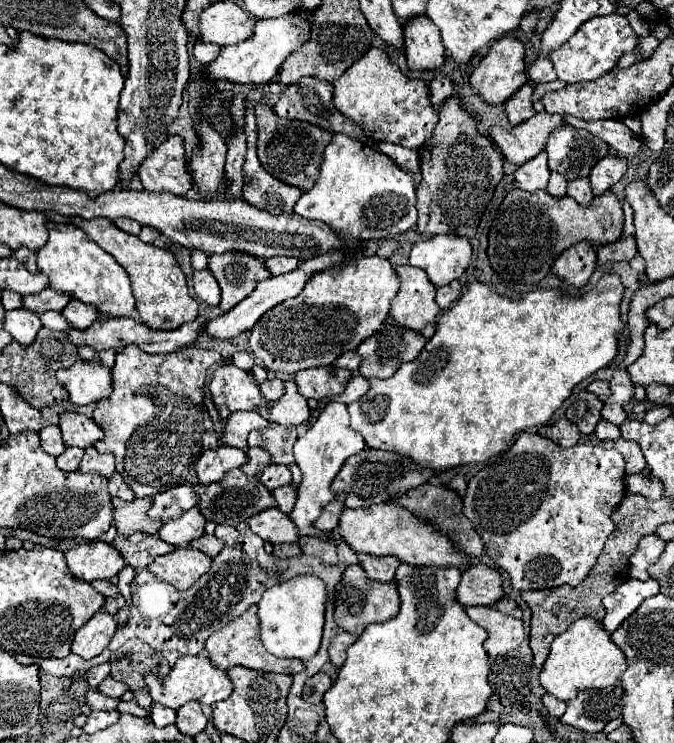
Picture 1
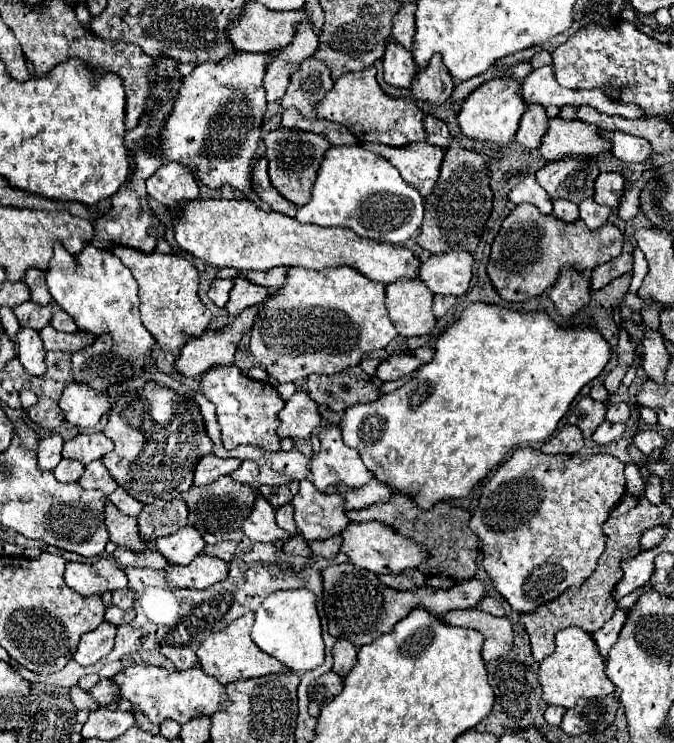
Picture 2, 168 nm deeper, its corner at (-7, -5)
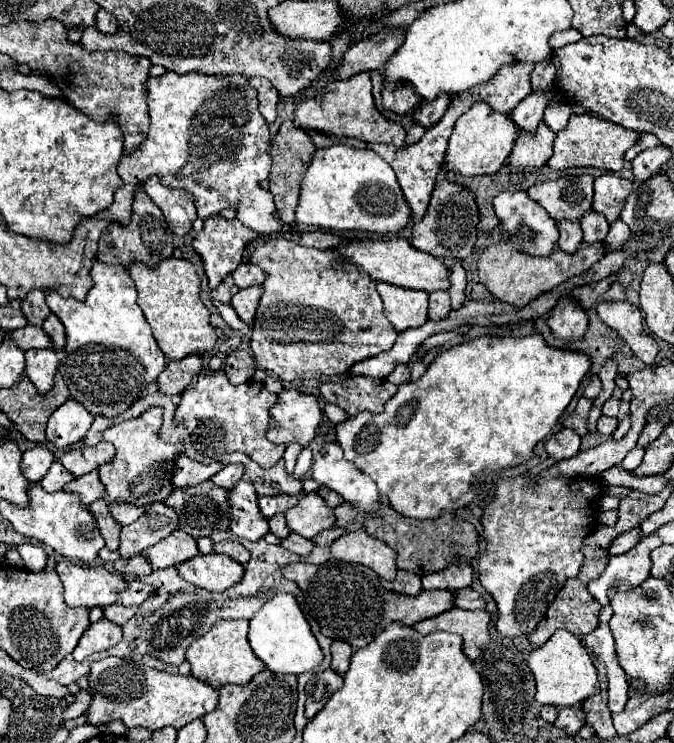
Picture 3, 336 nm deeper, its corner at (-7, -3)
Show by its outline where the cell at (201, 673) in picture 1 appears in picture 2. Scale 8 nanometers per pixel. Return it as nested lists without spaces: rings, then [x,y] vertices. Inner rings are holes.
[[[141,664],[141,666],[131,666],[123,672],[119,672],[117,676],[113,676],[113,682],[119,684],[119,696],[133,704],[131,712],[135,712],[135,710],[145,712],[149,722],[153,722],[157,726],[169,718],[179,724],[185,724],[187,720],[201,716],[201,714],[211,716],[219,710],[225,710],[231,702],[227,698],[225,686],[219,684],[213,676],[207,676],[201,666],[189,668],[183,672],[181,670],[169,672],[165,668]]]

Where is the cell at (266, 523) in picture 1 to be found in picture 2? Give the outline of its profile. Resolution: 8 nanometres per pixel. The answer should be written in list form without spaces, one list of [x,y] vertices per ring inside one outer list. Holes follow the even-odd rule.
[[[261,496],[257,498],[253,512],[245,520],[243,532],[255,542],[275,542],[289,538],[289,534],[285,530],[279,530],[275,522],[275,508],[271,508],[269,502]]]

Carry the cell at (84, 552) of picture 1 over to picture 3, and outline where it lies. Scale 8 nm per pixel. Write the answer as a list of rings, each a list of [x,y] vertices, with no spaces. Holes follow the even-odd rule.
[[[61,560],[55,570],[65,588],[65,604],[71,608],[77,608],[77,606],[107,608],[107,606],[119,602],[119,592],[123,588],[127,588],[127,582],[119,574],[111,574],[105,566],[81,566],[81,564],[73,564],[69,560]]]

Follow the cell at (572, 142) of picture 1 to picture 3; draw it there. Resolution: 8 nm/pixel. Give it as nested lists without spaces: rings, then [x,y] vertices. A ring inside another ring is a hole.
[[[565,176],[531,186],[527,196],[535,200],[553,220],[579,222],[583,212],[591,210],[593,176]]]

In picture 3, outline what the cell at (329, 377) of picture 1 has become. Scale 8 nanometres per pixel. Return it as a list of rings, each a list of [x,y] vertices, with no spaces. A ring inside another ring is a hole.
[[[341,378],[337,382],[325,382],[319,386],[323,398],[331,404],[343,408],[349,416],[355,416],[363,410],[379,414],[383,412],[385,402],[397,392],[395,384],[389,384],[383,378]]]

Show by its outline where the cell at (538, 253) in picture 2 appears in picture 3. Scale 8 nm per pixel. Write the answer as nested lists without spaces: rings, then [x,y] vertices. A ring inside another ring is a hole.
[[[505,238],[493,246],[489,246],[479,258],[479,278],[487,286],[487,290],[501,302],[511,304],[513,308],[523,308],[537,296],[553,290],[555,286],[567,282],[569,278],[587,272],[597,260],[603,258],[603,244],[581,244],[575,254],[565,254],[559,246],[547,258],[531,256],[521,252],[515,246],[515,240]]]

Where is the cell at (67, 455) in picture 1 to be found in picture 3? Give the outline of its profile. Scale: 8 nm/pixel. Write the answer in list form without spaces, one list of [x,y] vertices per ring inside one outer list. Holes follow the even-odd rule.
[[[53,462],[51,464],[51,468],[49,468],[49,472],[41,478],[41,488],[45,490],[45,492],[57,492],[57,490],[61,490],[67,482],[71,482],[73,480],[73,476],[63,468],[63,464],[59,464],[59,462]]]

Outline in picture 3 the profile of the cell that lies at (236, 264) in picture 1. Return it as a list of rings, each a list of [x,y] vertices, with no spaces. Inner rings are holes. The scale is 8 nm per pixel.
[[[249,286],[249,288],[239,290],[231,298],[231,306],[239,314],[239,318],[245,320],[249,326],[253,324],[253,316],[255,316],[255,310],[257,310],[257,304],[259,304],[261,294],[263,294],[263,288],[261,286]]]

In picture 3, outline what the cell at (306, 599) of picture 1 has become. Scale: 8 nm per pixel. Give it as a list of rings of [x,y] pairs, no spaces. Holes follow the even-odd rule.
[[[277,594],[261,606],[261,610],[249,620],[249,646],[255,656],[265,664],[269,672],[275,674],[303,674],[311,672],[323,662],[323,652],[291,594]]]

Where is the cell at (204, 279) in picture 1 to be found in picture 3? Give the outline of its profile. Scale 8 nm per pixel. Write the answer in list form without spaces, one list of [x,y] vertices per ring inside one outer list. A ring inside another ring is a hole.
[[[219,284],[213,292],[211,292],[211,298],[213,300],[219,300],[219,302],[229,302],[233,298],[233,294],[237,294],[239,288],[235,284]]]

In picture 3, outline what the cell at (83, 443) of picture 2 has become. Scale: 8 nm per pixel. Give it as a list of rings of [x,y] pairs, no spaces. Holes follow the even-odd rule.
[[[99,442],[97,446],[77,446],[59,456],[59,462],[75,476],[83,476],[87,472],[97,470],[101,464],[109,464],[115,458],[115,448],[109,442]]]

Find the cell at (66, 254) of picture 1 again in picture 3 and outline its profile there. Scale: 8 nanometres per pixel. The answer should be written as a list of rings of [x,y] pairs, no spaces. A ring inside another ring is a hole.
[[[93,260],[93,288],[85,302],[61,298],[55,290],[47,292],[47,306],[65,326],[67,344],[59,364],[69,396],[83,404],[93,416],[115,418],[123,414],[147,384],[155,382],[165,370],[165,356],[151,338],[151,328],[137,306],[137,290],[129,272],[119,264],[103,264]],[[103,346],[103,348],[97,348]]]

